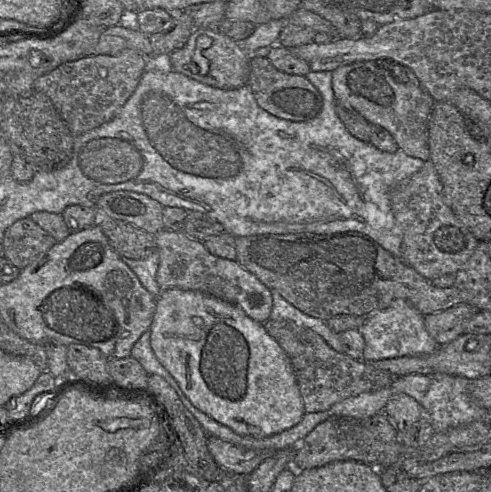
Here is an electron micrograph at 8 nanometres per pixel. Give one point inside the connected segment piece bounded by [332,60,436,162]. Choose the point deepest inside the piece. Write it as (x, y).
(404, 109)

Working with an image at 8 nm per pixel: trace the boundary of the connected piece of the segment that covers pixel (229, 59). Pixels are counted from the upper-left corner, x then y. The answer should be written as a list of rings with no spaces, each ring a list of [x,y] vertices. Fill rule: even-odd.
[[[195,28],[187,42],[169,54],[172,70],[220,89],[236,89],[247,84],[251,58],[241,43],[217,28]]]

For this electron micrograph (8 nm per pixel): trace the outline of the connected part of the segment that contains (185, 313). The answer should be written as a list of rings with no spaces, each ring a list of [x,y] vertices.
[[[167,289],[162,291],[156,298],[156,310],[150,327],[150,335],[151,347],[157,359],[175,378],[190,401],[202,412],[228,426],[236,433],[254,437],[266,437],[287,430],[302,420],[305,414],[304,403],[289,357],[279,343],[268,334],[263,323],[250,318],[237,305],[196,290]]]

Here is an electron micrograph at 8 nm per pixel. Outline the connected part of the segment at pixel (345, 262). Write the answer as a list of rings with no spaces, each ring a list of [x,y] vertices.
[[[349,231],[338,234],[318,235],[310,232],[301,232],[295,234],[274,234],[266,233],[260,235],[251,235],[243,237],[235,237],[236,245],[236,261],[247,271],[255,275],[264,285],[270,290],[276,290],[284,297],[290,304],[302,311],[303,313],[327,321],[332,317],[338,315],[355,315],[355,316],[369,316],[372,313],[387,308],[392,302],[398,299],[403,299],[413,305],[423,316],[437,313],[455,305],[463,303],[461,291],[453,286],[449,288],[441,288],[435,286],[431,281],[426,280],[418,274],[413,268],[404,263],[401,259],[393,256],[390,252],[381,247],[370,236],[357,231]]]

